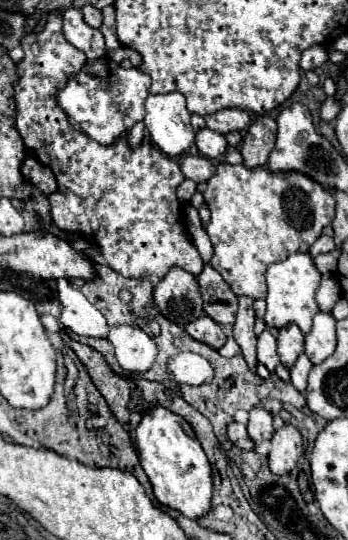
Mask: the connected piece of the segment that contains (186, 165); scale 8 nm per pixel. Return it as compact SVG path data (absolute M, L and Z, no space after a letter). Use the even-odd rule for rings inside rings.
M185 155L181 159L181 171L187 179L193 179L195 183L203 183L215 175L215 165L207 157Z

